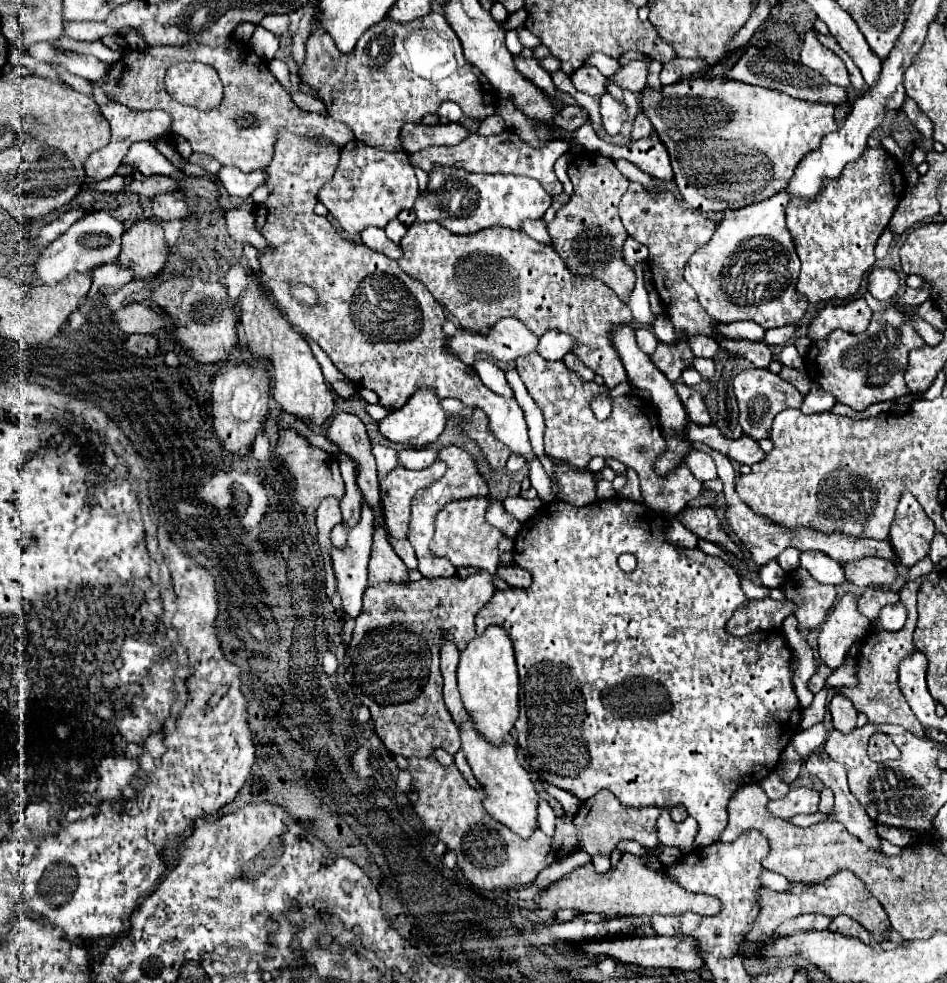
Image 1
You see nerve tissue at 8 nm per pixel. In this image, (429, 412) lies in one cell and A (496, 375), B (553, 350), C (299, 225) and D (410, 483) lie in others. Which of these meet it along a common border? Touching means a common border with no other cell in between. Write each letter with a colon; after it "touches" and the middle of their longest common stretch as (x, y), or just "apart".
A: apart
B: apart
C: touches (418, 390)
D: apart

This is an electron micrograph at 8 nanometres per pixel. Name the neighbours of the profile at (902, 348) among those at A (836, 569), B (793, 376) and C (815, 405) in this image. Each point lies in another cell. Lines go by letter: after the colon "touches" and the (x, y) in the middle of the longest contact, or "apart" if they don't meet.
A: apart
B: touches (809, 374)
C: touches (825, 390)

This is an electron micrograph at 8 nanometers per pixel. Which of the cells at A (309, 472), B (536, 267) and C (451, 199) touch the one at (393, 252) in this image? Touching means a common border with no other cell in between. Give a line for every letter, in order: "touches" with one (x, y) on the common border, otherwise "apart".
A: apart
B: touches (401, 251)
C: apart

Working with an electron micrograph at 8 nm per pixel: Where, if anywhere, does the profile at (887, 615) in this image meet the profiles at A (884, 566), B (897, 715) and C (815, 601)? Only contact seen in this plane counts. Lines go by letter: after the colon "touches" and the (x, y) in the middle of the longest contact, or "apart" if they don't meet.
A: apart
B: touches (892, 630)
C: apart

